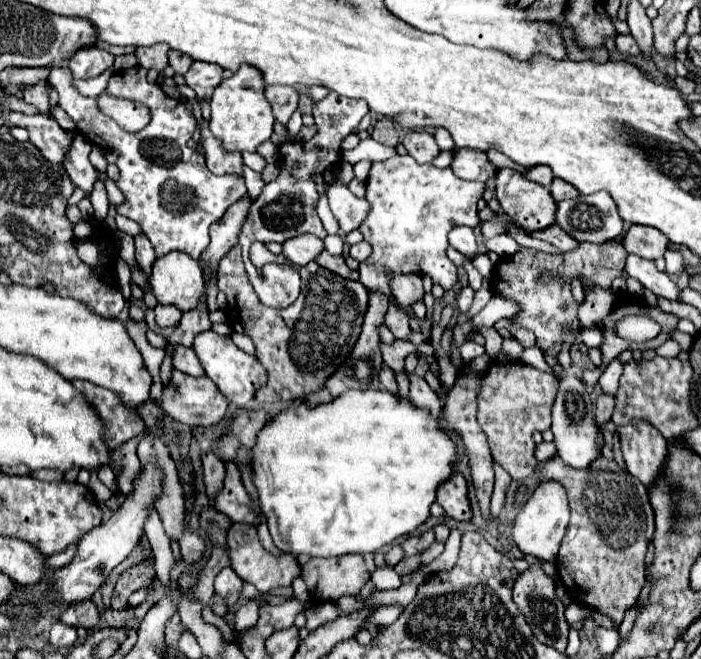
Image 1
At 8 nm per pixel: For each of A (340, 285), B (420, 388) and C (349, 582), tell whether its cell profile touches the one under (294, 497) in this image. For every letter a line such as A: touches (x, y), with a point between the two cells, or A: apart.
A: touches (291, 401)
B: touches (424, 408)
C: touches (336, 555)

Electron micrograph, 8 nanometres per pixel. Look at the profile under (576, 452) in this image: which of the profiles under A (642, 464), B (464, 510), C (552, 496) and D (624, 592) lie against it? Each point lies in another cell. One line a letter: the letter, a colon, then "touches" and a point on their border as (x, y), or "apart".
A: apart
B: apart
C: apart
D: touches (570, 465)

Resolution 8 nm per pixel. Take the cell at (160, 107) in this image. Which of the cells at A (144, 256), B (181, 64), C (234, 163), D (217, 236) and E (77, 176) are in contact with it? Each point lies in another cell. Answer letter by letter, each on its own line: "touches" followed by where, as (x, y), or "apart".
A: touches (150, 244)
B: apart
C: touches (213, 172)
D: touches (218, 221)
E: touches (84, 137)

